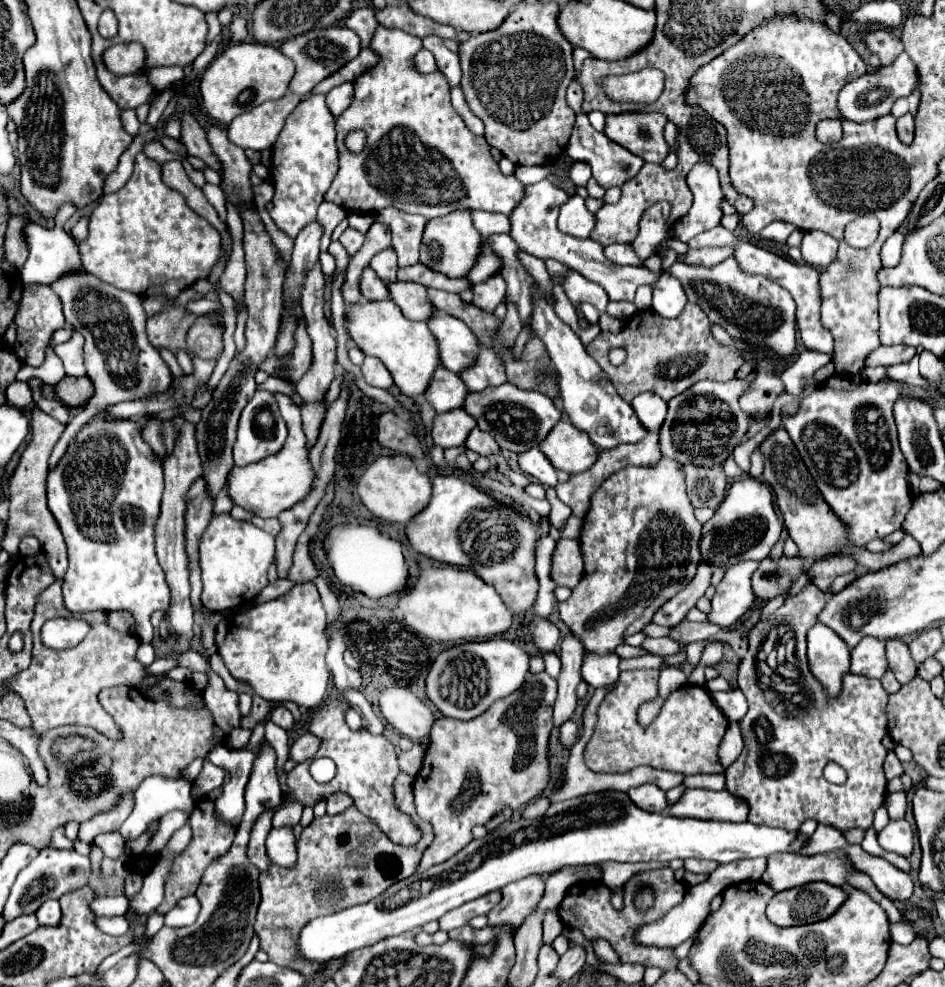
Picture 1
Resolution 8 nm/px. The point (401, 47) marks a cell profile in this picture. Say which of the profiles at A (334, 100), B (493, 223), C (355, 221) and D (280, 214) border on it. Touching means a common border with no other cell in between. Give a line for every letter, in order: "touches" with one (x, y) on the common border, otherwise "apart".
A: touches (350, 102)
B: touches (492, 211)
C: touches (360, 212)
D: touches (337, 160)

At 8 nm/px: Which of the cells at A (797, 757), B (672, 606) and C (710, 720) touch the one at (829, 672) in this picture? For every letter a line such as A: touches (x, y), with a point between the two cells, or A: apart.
A: touches (825, 687)
B: apart
C: apart

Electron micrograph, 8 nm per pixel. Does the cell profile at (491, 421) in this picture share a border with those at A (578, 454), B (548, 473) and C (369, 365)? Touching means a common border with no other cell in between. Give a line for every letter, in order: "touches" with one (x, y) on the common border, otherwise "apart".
A: touches (548, 432)
B: touches (528, 449)
C: apart

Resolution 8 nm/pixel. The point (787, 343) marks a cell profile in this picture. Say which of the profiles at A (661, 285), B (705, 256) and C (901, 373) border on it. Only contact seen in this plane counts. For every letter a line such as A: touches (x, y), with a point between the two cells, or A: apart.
A: touches (678, 280)
B: touches (702, 265)
C: apart

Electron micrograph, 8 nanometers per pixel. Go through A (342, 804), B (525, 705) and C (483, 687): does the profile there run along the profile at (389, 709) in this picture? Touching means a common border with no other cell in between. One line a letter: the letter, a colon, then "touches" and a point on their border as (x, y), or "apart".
A: apart
B: touches (432, 724)
C: touches (432, 707)

